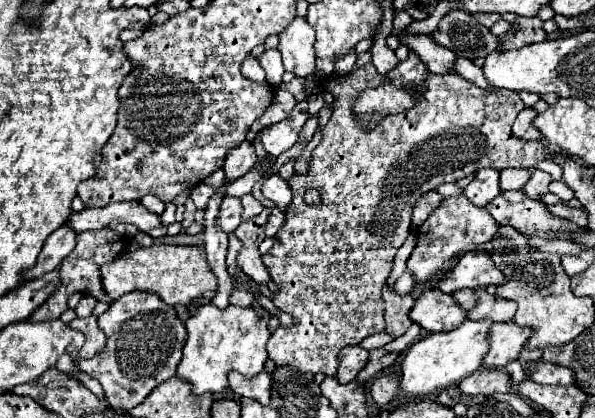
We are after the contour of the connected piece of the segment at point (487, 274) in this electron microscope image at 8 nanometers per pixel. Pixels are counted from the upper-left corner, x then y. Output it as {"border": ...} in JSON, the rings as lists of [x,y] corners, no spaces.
{"border":[[[475,249],[467,251],[459,259],[459,263],[439,283],[439,289],[443,293],[455,293],[465,287],[481,289],[487,285],[501,285],[505,281],[507,277],[501,273],[501,269],[497,269],[489,253],[485,249]]]}

